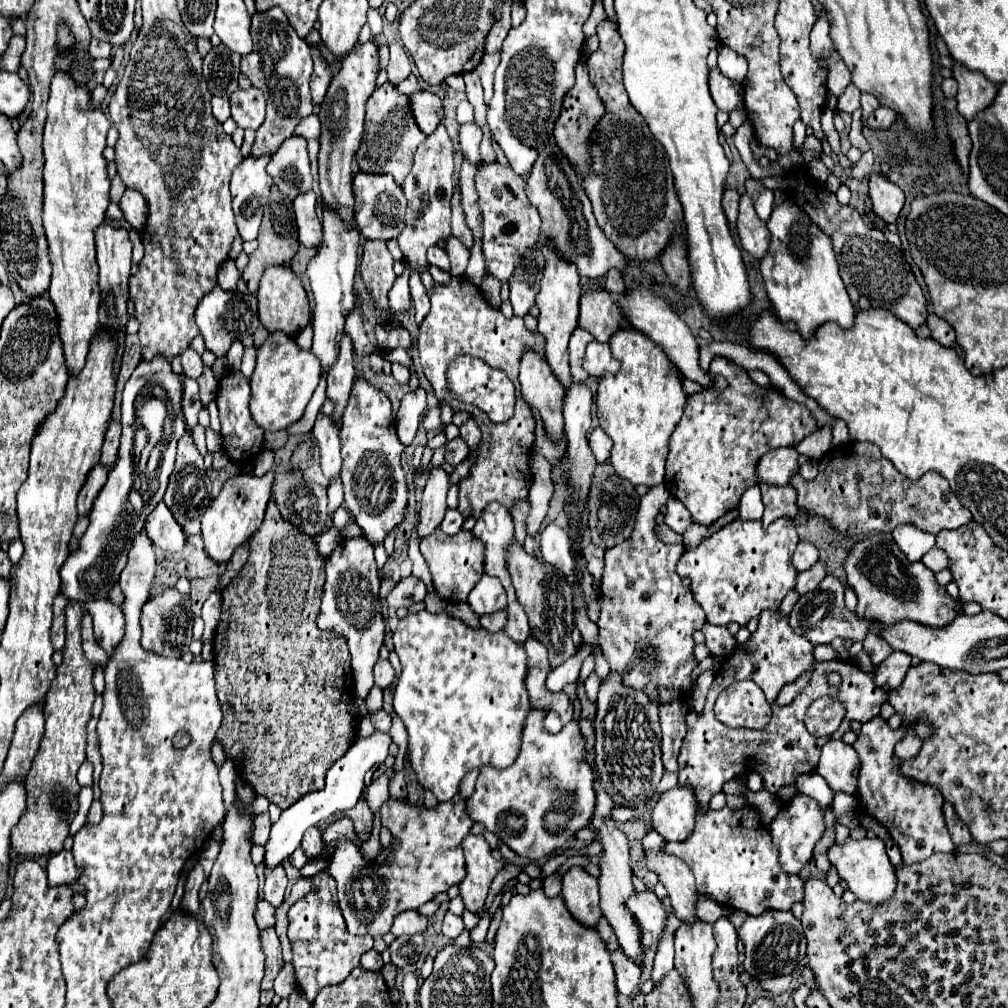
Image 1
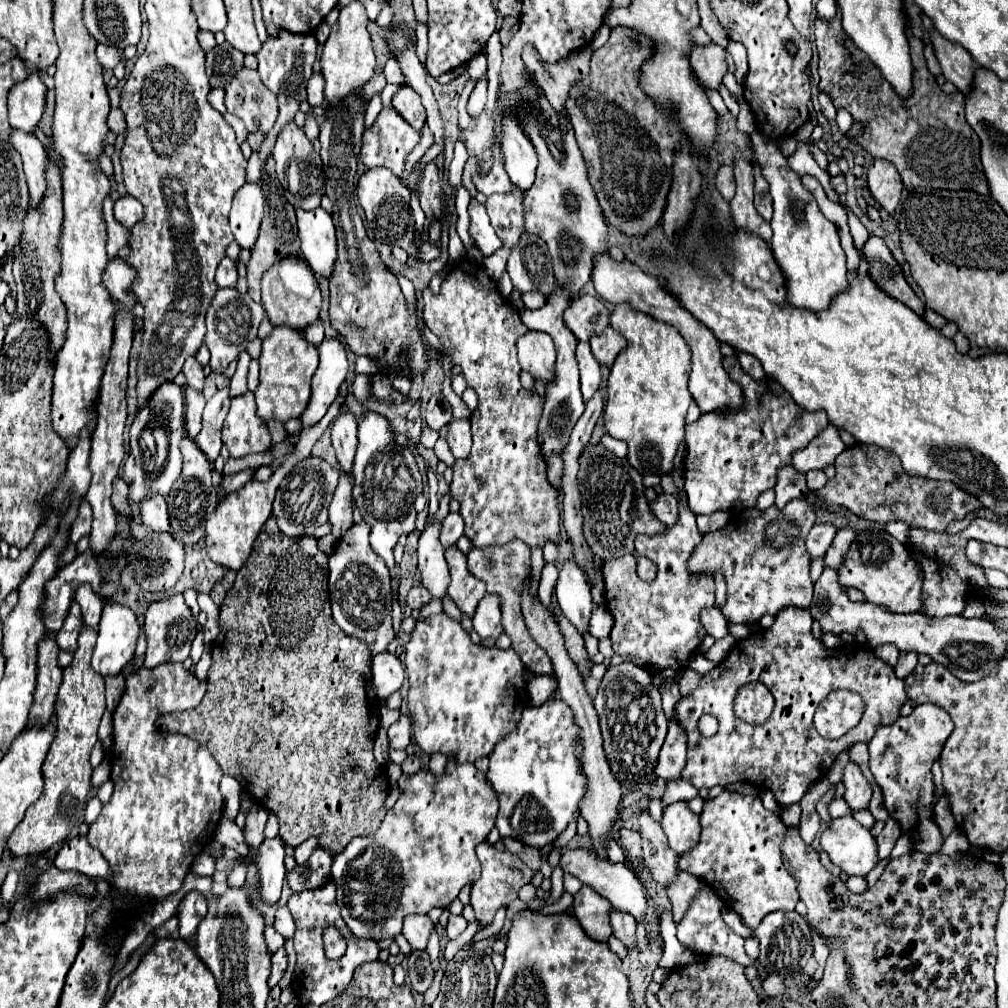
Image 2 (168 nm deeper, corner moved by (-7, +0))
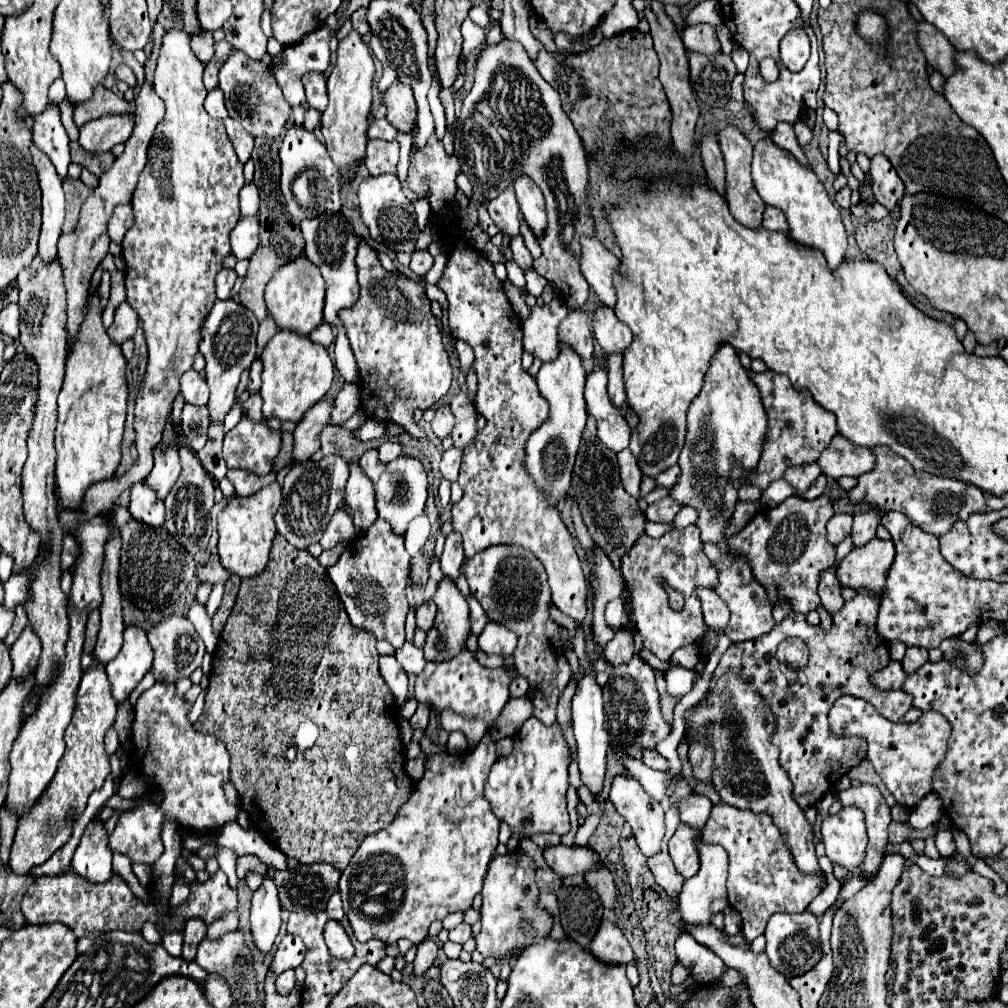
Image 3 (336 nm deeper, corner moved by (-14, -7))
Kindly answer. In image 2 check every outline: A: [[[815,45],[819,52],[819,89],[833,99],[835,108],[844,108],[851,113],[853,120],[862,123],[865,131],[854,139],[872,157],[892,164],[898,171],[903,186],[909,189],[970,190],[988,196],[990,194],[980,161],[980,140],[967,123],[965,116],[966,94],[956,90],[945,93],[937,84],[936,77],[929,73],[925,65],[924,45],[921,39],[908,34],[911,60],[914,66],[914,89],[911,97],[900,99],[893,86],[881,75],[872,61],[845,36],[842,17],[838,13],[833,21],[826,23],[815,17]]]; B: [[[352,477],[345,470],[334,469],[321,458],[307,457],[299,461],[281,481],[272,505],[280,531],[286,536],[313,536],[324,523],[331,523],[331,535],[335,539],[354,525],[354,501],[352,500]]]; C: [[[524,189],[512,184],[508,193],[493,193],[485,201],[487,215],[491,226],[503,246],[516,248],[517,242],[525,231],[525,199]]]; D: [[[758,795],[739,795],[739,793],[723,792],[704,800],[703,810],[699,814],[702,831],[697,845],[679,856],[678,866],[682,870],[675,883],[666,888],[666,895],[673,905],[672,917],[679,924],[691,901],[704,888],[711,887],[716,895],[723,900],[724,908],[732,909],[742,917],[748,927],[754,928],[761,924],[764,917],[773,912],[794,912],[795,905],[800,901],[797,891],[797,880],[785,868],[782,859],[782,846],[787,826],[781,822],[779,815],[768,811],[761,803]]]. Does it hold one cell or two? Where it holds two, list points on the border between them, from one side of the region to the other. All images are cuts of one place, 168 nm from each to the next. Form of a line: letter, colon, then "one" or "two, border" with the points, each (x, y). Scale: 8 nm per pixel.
A: one
B: two, border (339, 470), (337, 484), (333, 491), (332, 499), (328, 504), (327, 516), (329, 520)
C: one
D: two, border (682, 871), (691, 872), (699, 876), (709, 886)

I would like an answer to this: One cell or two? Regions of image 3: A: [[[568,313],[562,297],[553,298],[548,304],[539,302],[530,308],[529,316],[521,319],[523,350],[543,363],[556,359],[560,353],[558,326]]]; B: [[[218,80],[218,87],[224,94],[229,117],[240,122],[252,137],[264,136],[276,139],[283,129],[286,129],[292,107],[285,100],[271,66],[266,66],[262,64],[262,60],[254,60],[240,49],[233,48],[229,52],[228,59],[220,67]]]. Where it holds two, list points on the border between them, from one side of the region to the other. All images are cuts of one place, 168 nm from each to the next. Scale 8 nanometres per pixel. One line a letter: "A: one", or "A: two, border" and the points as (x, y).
A: one
B: one

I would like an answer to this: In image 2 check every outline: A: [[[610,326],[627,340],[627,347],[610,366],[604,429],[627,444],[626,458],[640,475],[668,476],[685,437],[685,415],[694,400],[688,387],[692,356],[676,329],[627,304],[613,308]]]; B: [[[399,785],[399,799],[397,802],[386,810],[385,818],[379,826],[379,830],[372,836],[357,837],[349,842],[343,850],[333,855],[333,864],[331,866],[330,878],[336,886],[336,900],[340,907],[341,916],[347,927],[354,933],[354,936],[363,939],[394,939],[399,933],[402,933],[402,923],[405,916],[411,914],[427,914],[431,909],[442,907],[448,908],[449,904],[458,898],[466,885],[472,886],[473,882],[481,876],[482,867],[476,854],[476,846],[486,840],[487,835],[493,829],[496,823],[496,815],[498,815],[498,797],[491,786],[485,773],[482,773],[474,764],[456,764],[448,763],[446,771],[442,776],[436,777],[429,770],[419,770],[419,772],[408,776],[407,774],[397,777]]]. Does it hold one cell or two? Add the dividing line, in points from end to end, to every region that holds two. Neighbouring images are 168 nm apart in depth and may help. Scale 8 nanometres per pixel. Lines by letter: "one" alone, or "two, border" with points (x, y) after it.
A: one
B: one

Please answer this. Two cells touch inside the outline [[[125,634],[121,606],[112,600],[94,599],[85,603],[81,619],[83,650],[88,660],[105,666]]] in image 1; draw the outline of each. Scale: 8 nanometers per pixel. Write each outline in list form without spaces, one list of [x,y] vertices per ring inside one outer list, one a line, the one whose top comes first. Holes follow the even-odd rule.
[[[108,598],[94,599],[85,603],[84,609],[92,616],[95,641],[106,652],[107,658],[112,658],[125,634],[125,617],[121,606]]]
[[[85,609],[83,610],[81,619],[81,637],[86,658],[100,666],[105,666],[108,660],[106,652],[103,651],[102,647],[95,641],[92,616]]]

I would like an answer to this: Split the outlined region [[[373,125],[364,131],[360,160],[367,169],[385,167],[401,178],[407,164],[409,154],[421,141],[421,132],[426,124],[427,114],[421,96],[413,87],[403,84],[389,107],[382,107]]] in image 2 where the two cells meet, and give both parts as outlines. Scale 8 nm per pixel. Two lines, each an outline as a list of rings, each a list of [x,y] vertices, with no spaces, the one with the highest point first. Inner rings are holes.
[[[403,84],[401,90],[394,95],[392,104],[413,129],[423,131],[427,119],[426,109],[421,96],[413,87]]]
[[[390,104],[389,107],[383,106],[382,108],[373,125],[364,131],[359,157],[367,169],[385,167],[401,178],[409,154],[412,154],[413,148],[421,141],[421,132],[413,129],[409,122],[405,121],[405,118],[399,114],[399,111],[395,109],[393,104]]]

